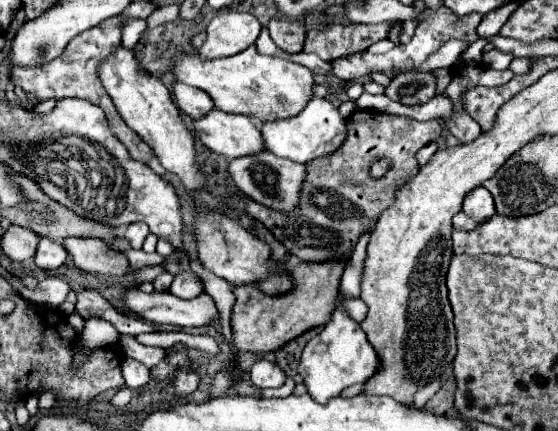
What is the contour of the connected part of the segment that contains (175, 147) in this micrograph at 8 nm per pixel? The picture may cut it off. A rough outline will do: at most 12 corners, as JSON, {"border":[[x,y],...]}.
{"border":[[132,48],[98,64],[124,122],[186,190],[204,186],[194,134]]}

